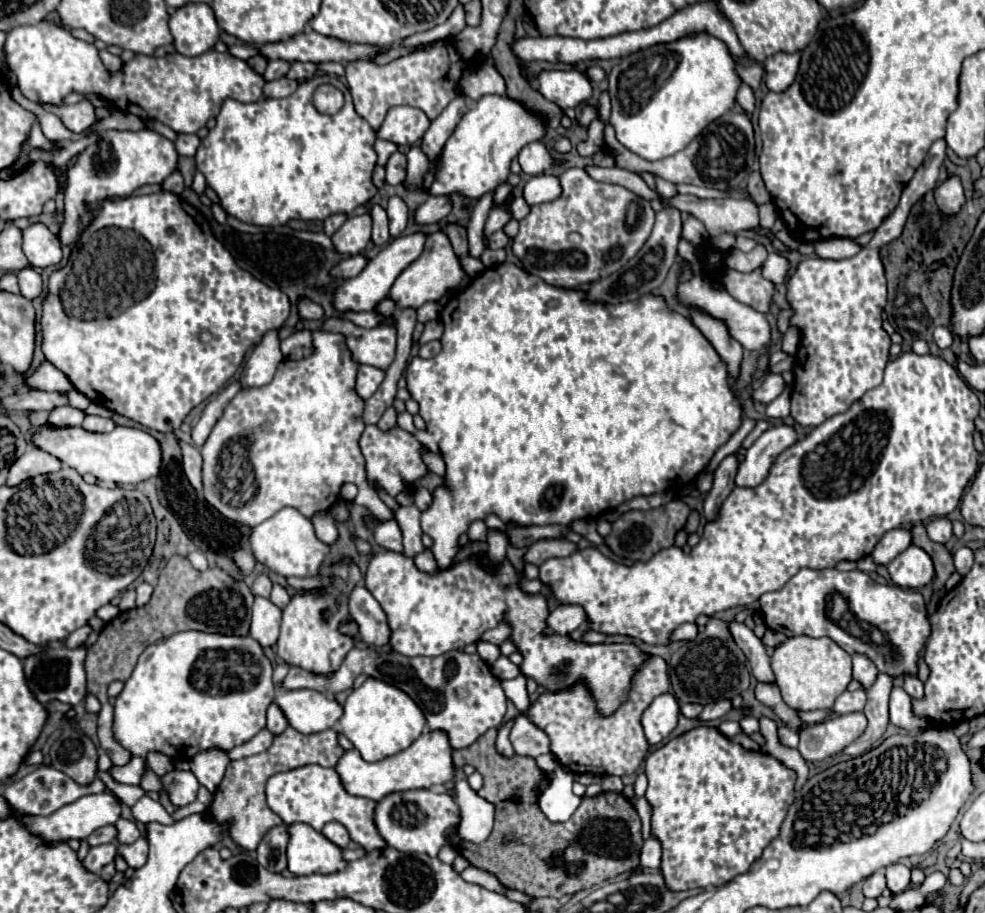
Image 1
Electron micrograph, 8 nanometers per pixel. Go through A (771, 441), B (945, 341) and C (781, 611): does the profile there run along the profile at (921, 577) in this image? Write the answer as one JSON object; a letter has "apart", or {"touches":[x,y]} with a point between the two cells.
{"A":"apart","B":"apart","C":{"touches":[904,588]}}

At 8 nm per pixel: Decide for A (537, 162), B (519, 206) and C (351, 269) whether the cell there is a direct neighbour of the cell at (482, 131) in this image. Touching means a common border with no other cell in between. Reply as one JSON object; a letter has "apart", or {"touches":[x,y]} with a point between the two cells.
{"A":{"touches":[527,144]},"B":"apart","C":"apart"}

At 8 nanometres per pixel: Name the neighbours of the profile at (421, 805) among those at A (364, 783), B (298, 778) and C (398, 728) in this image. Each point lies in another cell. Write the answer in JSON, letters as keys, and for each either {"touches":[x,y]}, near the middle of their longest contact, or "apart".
{"A":{"touches":[403,790]},"B":{"touches":[376,826]},"C":"apart"}

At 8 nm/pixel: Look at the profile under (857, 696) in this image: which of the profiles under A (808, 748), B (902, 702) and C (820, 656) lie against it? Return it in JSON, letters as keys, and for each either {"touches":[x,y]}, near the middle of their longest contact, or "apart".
{"A":{"touches":[847,712]},"B":"apart","C":{"touches":[836,698]}}

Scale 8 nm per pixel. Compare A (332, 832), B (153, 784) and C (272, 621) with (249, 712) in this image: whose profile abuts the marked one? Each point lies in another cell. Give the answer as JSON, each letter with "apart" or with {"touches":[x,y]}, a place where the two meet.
{"A":"apart","B":{"touches":[143,775]},"C":{"touches":[257,642]}}

